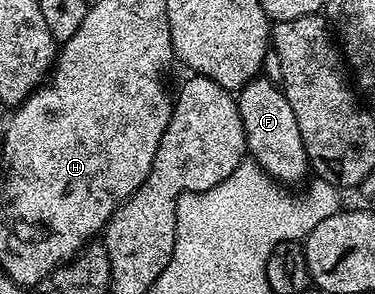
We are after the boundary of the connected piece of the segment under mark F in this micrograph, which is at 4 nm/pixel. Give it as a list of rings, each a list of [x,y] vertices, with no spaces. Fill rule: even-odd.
[[[260,75],[245,88],[238,90],[237,100],[241,123],[245,127],[245,149],[250,160],[257,162],[274,181],[287,187],[295,187],[295,184],[309,173],[309,164],[297,118],[293,115],[282,88]]]

